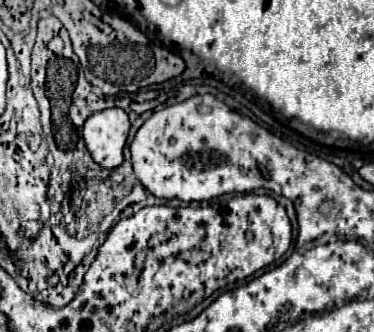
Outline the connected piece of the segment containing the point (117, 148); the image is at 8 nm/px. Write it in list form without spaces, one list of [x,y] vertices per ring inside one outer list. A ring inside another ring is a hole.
[[[103,109],[83,125],[83,139],[93,161],[105,169],[115,169],[123,163],[123,147],[129,135],[129,117],[123,109]]]

